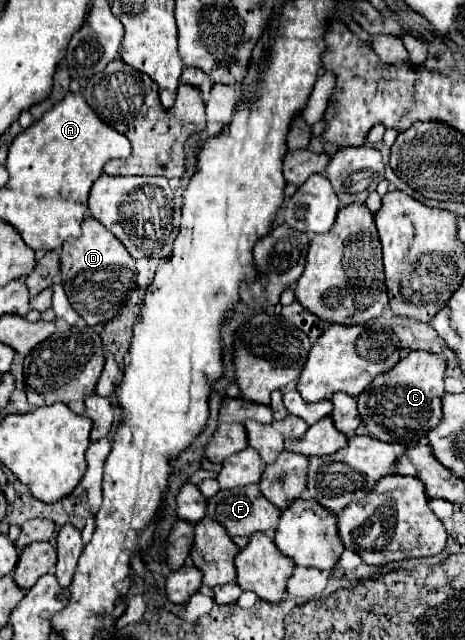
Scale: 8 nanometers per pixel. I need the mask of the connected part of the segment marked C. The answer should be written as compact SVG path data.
M412 351L404 355L398 365L372 381L372 389L368 387L358 397L358 411L368 427L368 431L388 443L420 443L428 435L428 431L440 425L442 419L442 395L446 379L446 359L428 351Z

